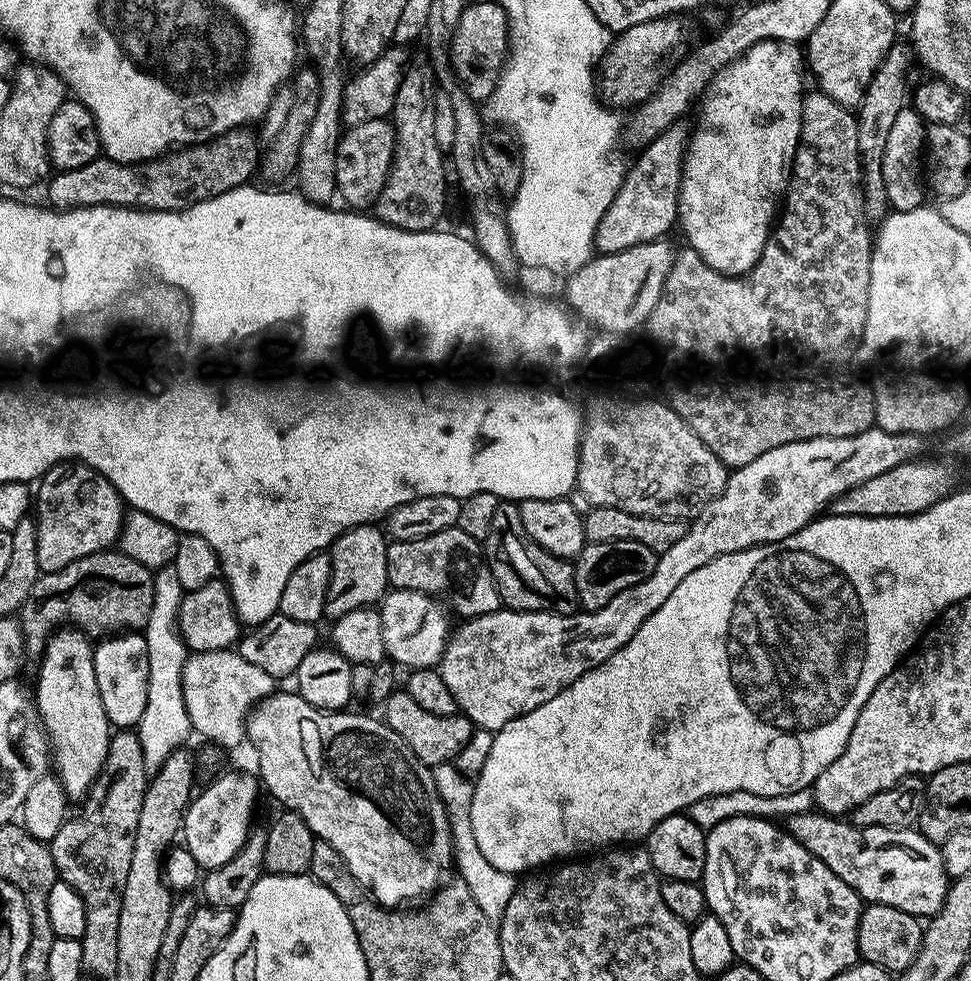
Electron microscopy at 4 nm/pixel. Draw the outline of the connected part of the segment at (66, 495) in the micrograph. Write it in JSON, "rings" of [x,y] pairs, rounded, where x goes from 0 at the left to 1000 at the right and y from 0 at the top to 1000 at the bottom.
{"rings":[[[63,471],[40,486],[41,498],[35,502],[35,531],[38,542],[38,569],[42,584],[64,581],[80,569],[89,569],[98,563],[114,560],[128,537],[130,515],[119,503],[119,496],[104,481],[98,481],[90,473]]]}

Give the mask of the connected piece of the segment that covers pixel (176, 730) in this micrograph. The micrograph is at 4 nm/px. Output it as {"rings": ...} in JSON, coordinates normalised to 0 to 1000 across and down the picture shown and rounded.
{"rings":[[[186,649],[173,650],[173,656],[167,659],[154,650],[157,659],[151,659],[152,692],[158,697],[165,697],[165,705],[153,704],[151,724],[142,739],[142,749],[147,761],[148,778],[151,782],[163,783],[181,762],[188,761],[198,748],[198,736],[191,723],[187,703],[187,682],[194,670],[192,655]]]}

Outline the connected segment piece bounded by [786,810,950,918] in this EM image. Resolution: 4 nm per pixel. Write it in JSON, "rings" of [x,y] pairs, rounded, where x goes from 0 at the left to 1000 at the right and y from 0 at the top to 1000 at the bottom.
{"rings":[[[843,826],[827,828],[811,833],[809,846],[838,875],[851,879],[871,903],[875,903],[884,910],[887,918],[894,922],[911,922],[921,924],[933,932],[944,936],[959,936],[966,928],[970,928],[972,916],[976,910],[978,894],[972,886],[970,871],[967,863],[956,856],[942,843],[938,844],[909,844],[908,842],[896,842],[895,844],[883,844],[881,840],[869,834],[852,831]]]}

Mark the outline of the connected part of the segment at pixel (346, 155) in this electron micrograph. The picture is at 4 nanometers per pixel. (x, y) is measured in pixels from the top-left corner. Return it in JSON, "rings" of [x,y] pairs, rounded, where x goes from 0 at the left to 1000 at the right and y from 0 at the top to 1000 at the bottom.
{"rings":[[[383,121],[359,129],[350,140],[346,154],[346,194],[363,214],[379,214],[393,198],[400,175],[404,172],[406,130],[399,121]]]}

